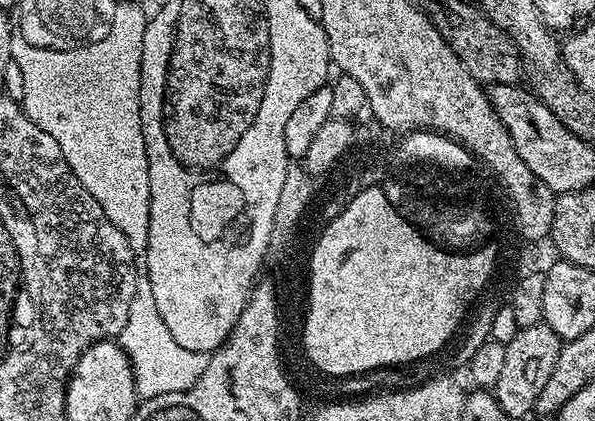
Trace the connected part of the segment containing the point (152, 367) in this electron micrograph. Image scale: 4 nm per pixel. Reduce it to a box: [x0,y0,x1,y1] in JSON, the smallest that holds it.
[119,273,209,400]

